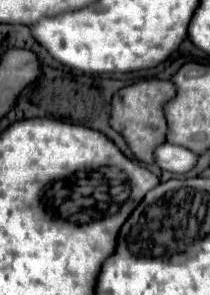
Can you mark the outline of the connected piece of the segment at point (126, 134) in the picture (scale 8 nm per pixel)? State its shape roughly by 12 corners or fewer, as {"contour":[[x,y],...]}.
{"contour":[[140,81],[114,93],[110,127],[138,161],[164,143],[170,81]]}

